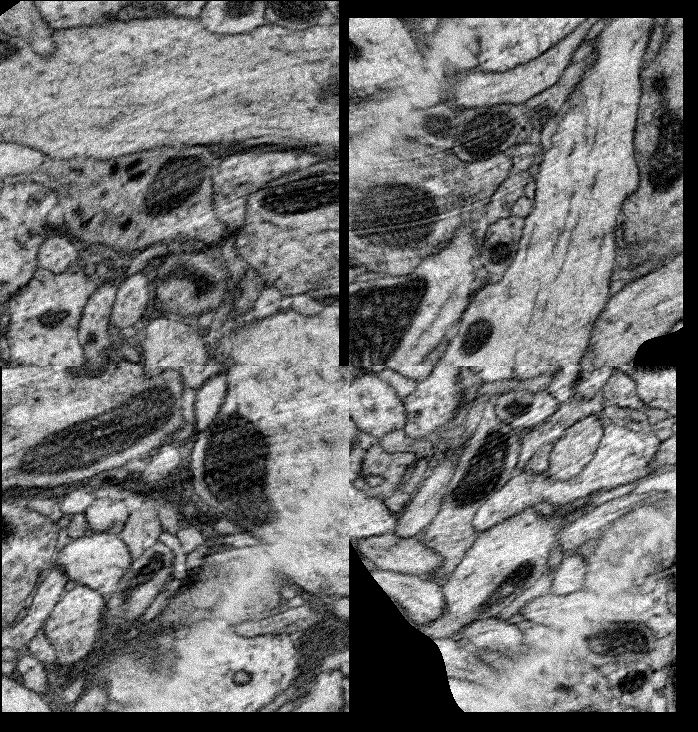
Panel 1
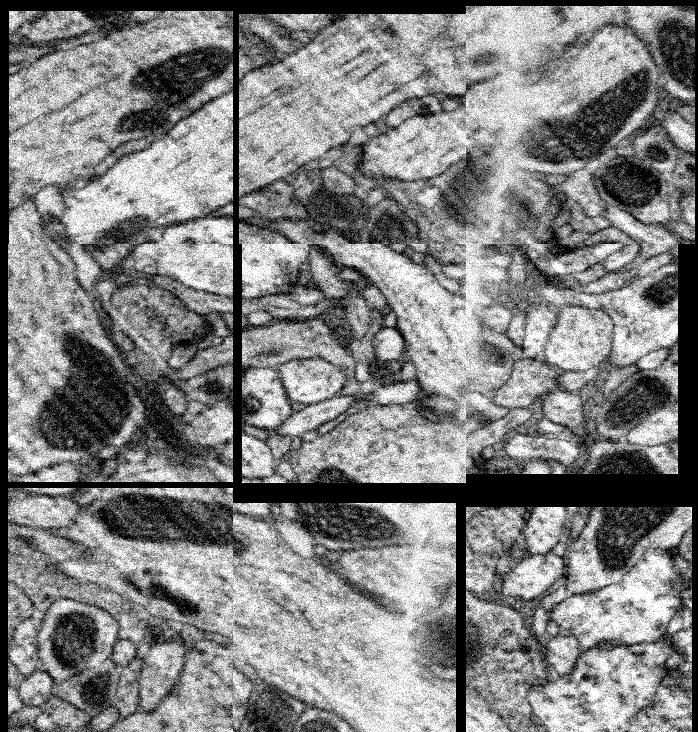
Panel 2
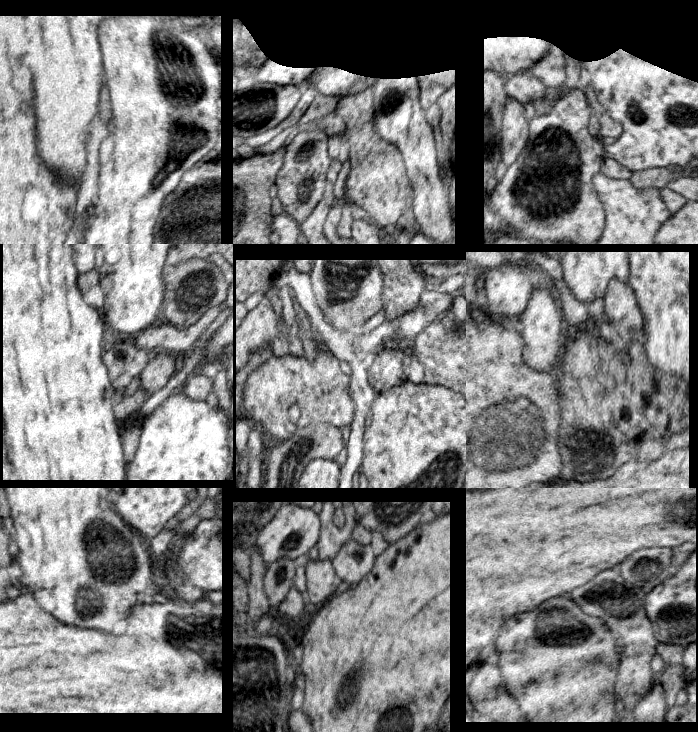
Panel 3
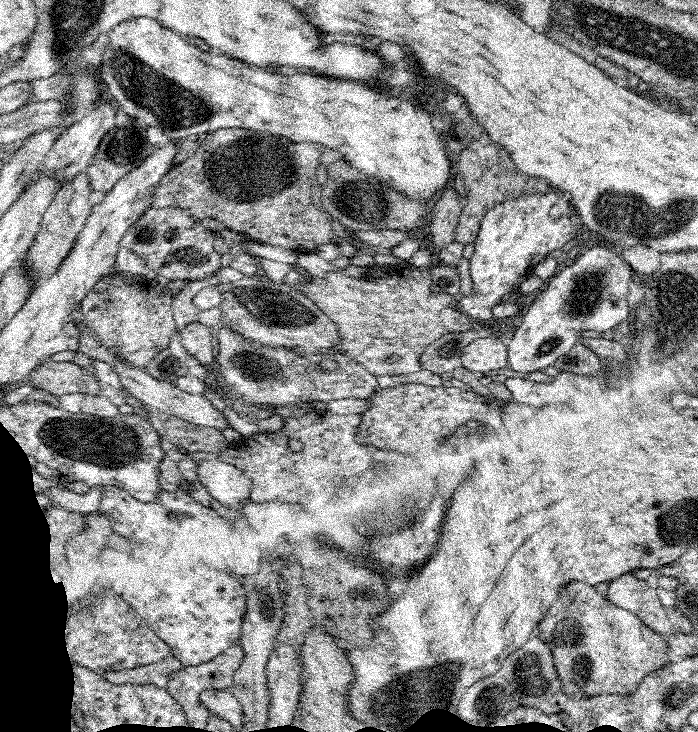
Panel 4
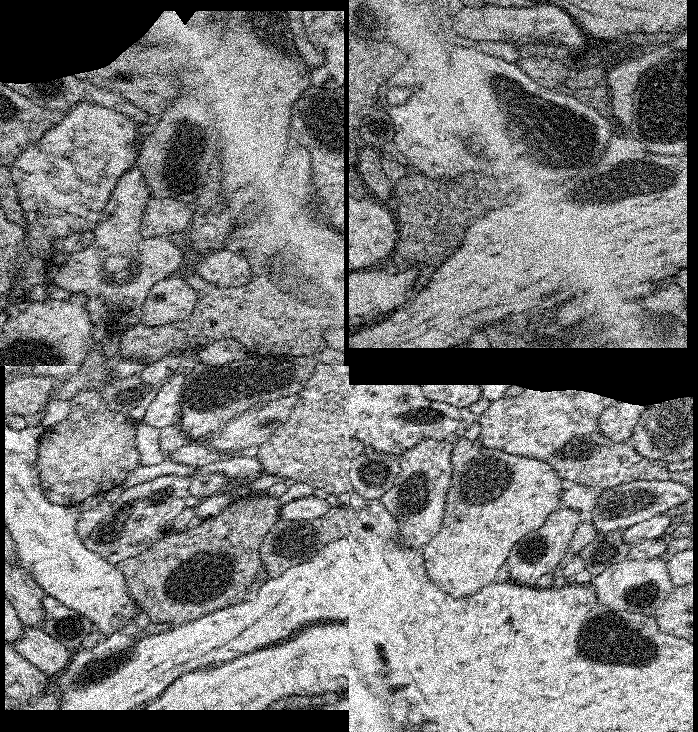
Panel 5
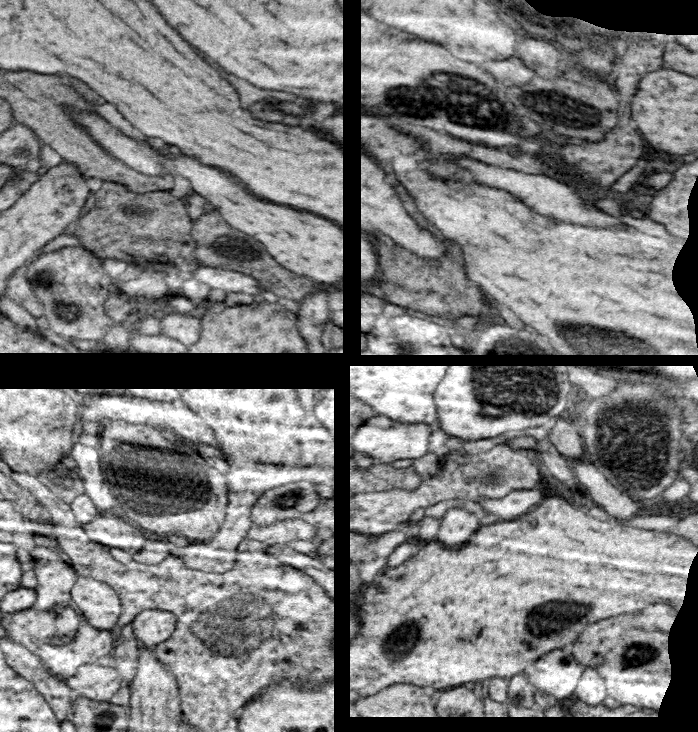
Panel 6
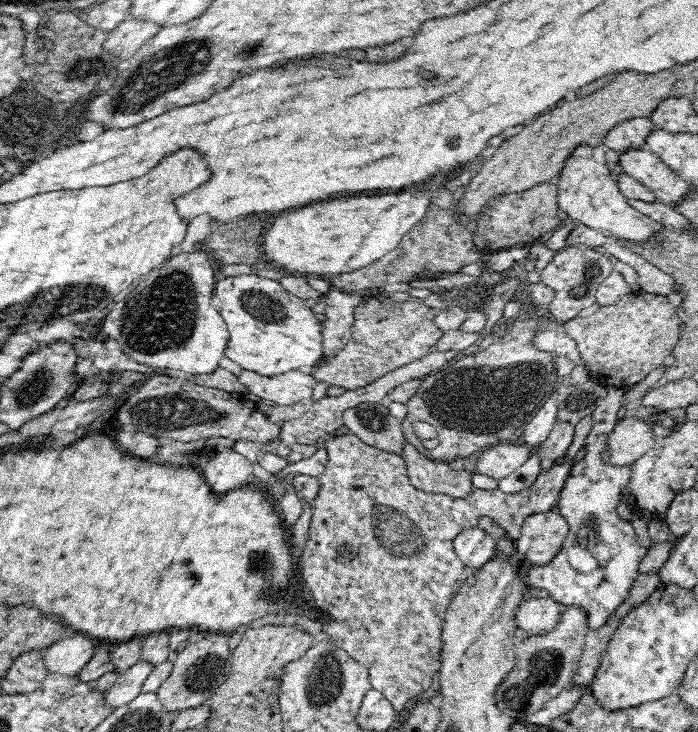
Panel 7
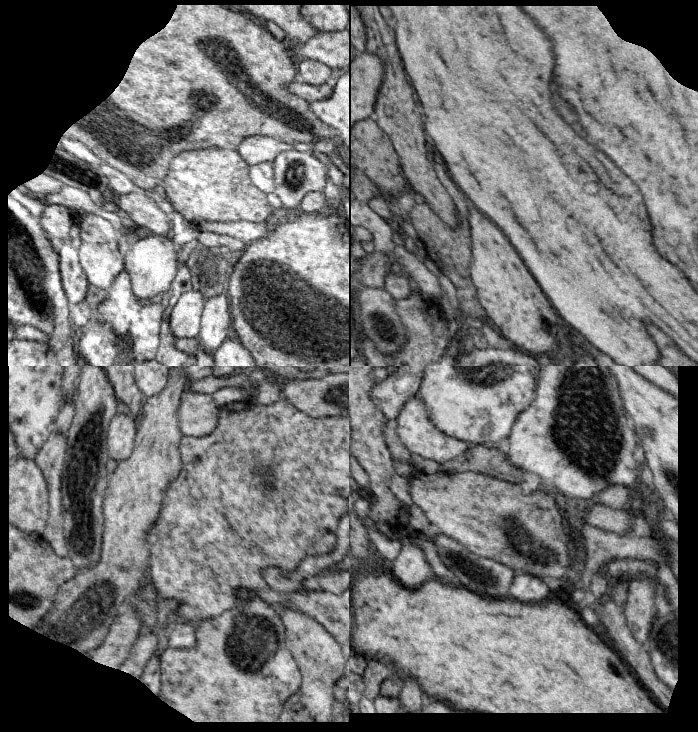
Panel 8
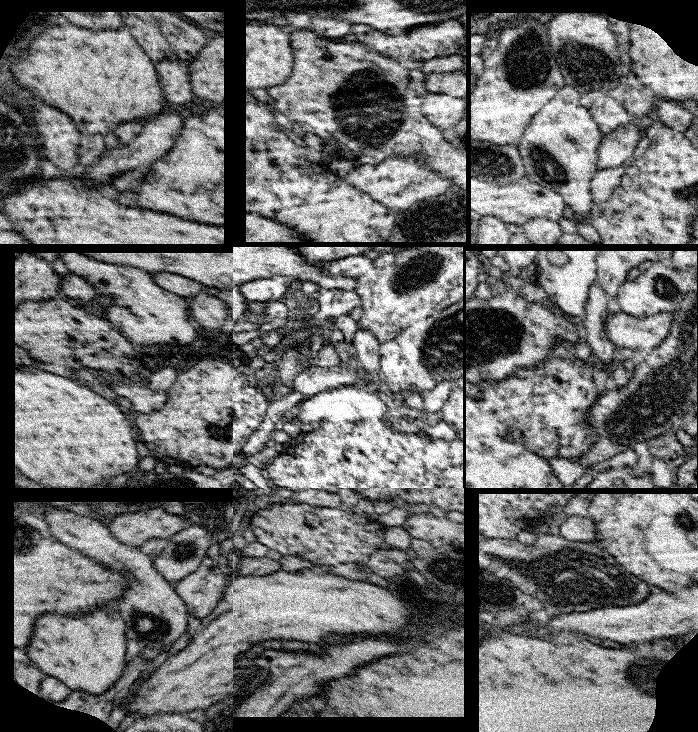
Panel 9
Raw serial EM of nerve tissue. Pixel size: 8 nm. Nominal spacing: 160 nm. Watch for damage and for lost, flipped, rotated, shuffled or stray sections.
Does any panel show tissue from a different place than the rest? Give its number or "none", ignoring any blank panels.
9

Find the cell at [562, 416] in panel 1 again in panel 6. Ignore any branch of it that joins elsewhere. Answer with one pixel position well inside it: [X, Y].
[163, 488]

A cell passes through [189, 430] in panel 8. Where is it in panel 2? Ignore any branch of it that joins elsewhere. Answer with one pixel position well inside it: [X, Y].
[537, 573]

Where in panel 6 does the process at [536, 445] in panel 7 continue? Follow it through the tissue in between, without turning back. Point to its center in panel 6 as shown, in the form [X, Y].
[88, 461]

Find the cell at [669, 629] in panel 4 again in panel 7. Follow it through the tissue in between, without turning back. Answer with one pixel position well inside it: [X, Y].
[200, 670]

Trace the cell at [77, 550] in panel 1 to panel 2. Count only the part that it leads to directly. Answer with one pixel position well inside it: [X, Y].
[258, 396]

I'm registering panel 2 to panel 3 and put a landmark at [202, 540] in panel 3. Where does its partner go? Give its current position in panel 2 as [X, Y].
[167, 314]

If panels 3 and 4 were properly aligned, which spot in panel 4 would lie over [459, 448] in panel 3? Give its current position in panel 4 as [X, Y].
[398, 455]

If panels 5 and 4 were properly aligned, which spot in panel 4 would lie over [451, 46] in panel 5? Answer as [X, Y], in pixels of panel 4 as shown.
[518, 363]

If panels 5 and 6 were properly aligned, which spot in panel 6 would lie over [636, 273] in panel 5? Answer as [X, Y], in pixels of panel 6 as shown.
[608, 228]

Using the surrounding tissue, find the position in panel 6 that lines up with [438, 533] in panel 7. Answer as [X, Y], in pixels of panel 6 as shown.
[198, 611]

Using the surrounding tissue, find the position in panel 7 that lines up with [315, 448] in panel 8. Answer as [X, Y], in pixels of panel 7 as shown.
[365, 477]

